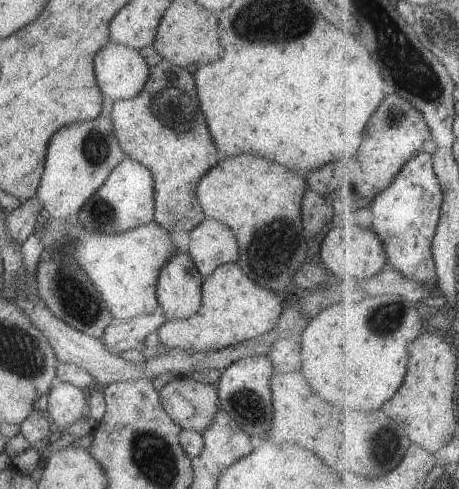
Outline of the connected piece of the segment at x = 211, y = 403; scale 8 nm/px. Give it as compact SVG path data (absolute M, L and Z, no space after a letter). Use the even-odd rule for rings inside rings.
M179 375L166 382L158 391L161 406L169 418L181 429L203 432L213 422L219 408L216 388L209 383L202 383L196 376Z

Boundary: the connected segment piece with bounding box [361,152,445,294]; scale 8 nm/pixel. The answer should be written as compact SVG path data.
M421 152L401 169L391 186L372 200L361 217L385 243L389 266L402 275L417 279L431 294L434 287L439 288L434 242L439 230L443 196L440 178L434 168L434 156Z

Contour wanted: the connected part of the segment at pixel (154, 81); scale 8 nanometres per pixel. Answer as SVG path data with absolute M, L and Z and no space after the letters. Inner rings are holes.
M163 59L159 64L149 67L149 74L141 92L132 99L115 99L109 112L115 138L120 149L131 160L142 164L153 177L154 221L168 233L189 232L204 219L204 212L196 197L199 179L215 164L218 156L213 140L207 132L206 118L199 108L193 76L186 69L175 66Z

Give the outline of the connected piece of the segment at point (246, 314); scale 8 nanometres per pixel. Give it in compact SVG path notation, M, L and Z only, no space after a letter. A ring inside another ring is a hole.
M237 263L219 265L202 279L201 306L197 314L191 318L165 321L156 330L159 349L183 349L206 354L261 336L275 326L284 307L277 294L247 278Z

